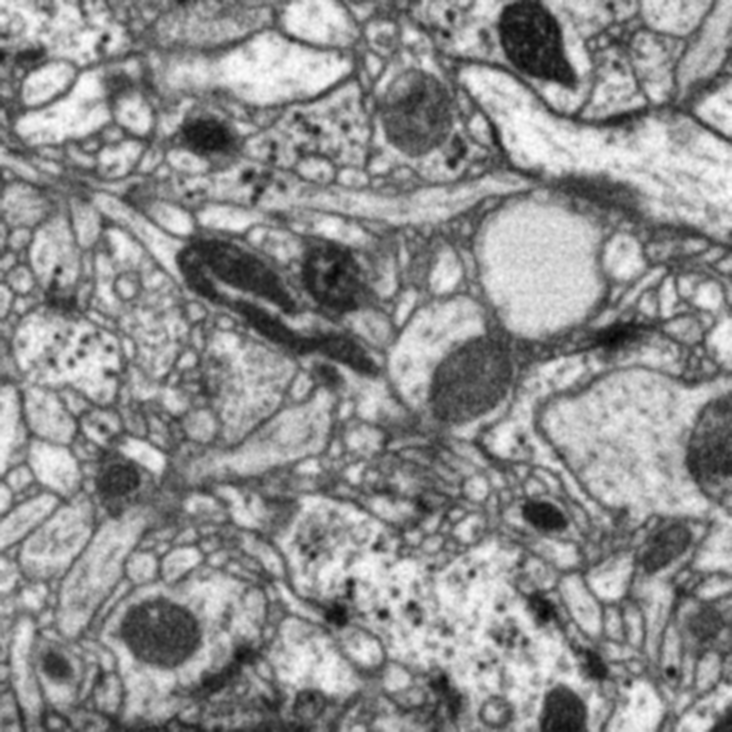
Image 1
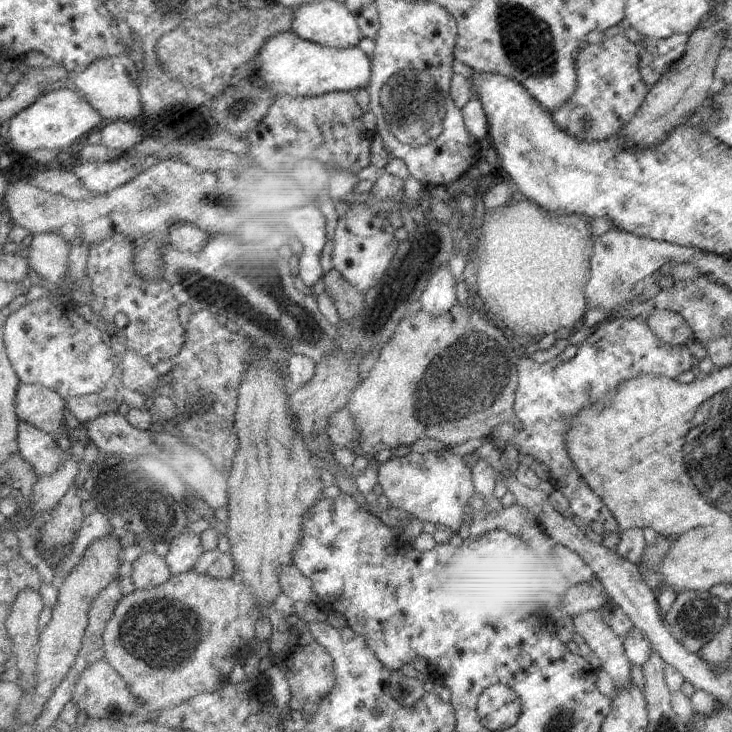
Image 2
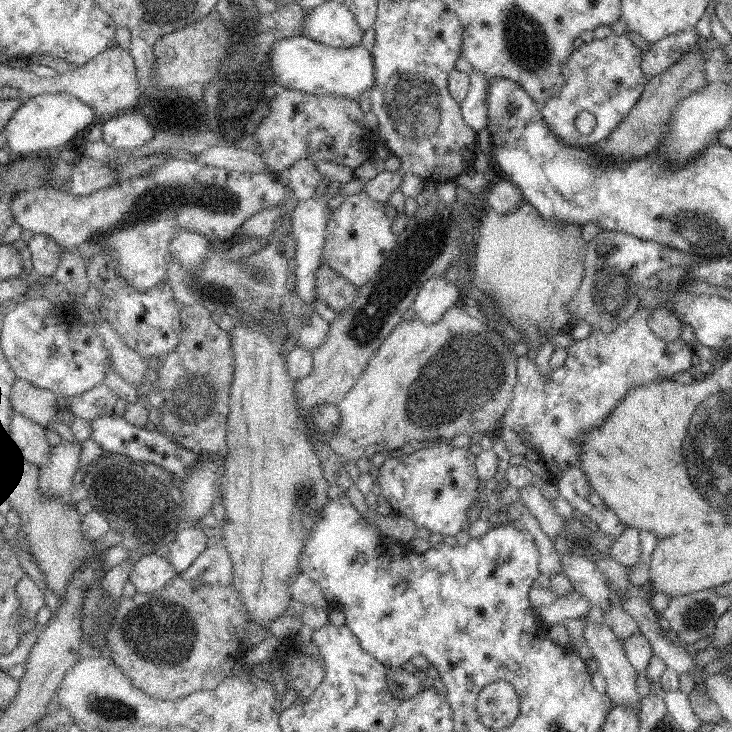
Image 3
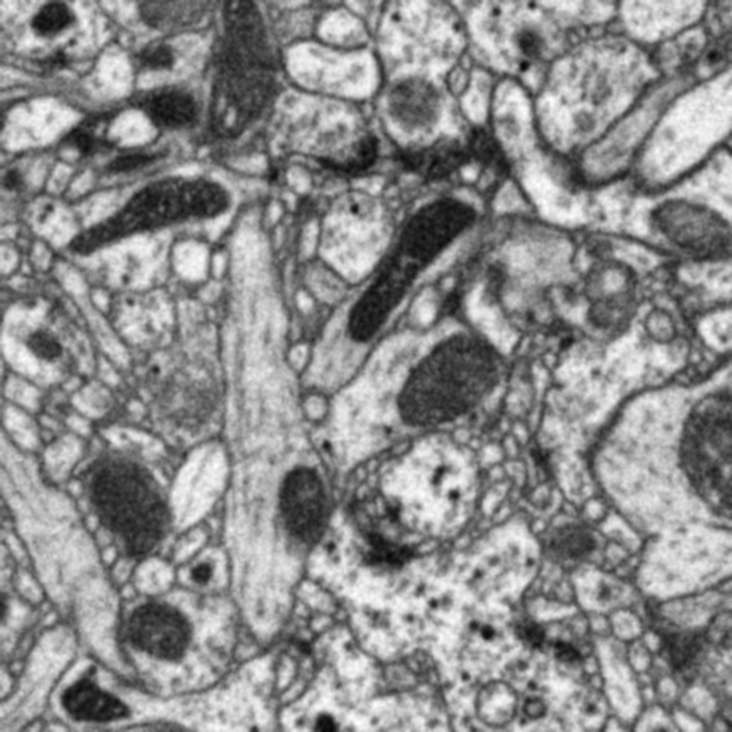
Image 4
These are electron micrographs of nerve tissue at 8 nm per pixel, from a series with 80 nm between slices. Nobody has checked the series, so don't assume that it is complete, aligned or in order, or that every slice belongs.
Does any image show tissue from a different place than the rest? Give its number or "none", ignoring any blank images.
none

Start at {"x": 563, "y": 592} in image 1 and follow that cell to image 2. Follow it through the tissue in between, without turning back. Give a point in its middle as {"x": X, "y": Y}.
{"x": 608, "y": 646}

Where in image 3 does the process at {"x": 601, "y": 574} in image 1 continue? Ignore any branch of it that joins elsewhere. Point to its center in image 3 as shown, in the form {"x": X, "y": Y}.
{"x": 572, "y": 607}

